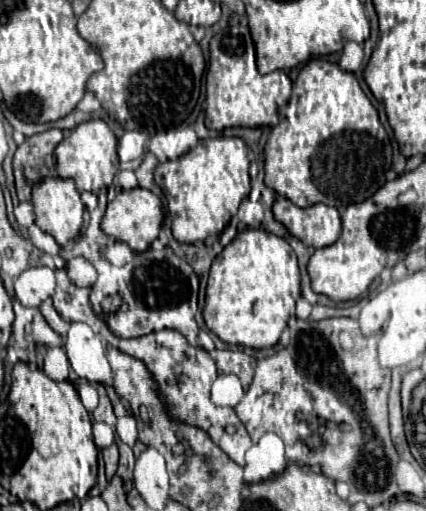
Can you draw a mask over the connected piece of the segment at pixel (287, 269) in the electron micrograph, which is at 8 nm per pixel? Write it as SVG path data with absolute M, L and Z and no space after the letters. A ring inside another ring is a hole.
M245 229L213 259L203 319L225 343L269 349L277 345L299 295L301 279L291 245L265 229Z

